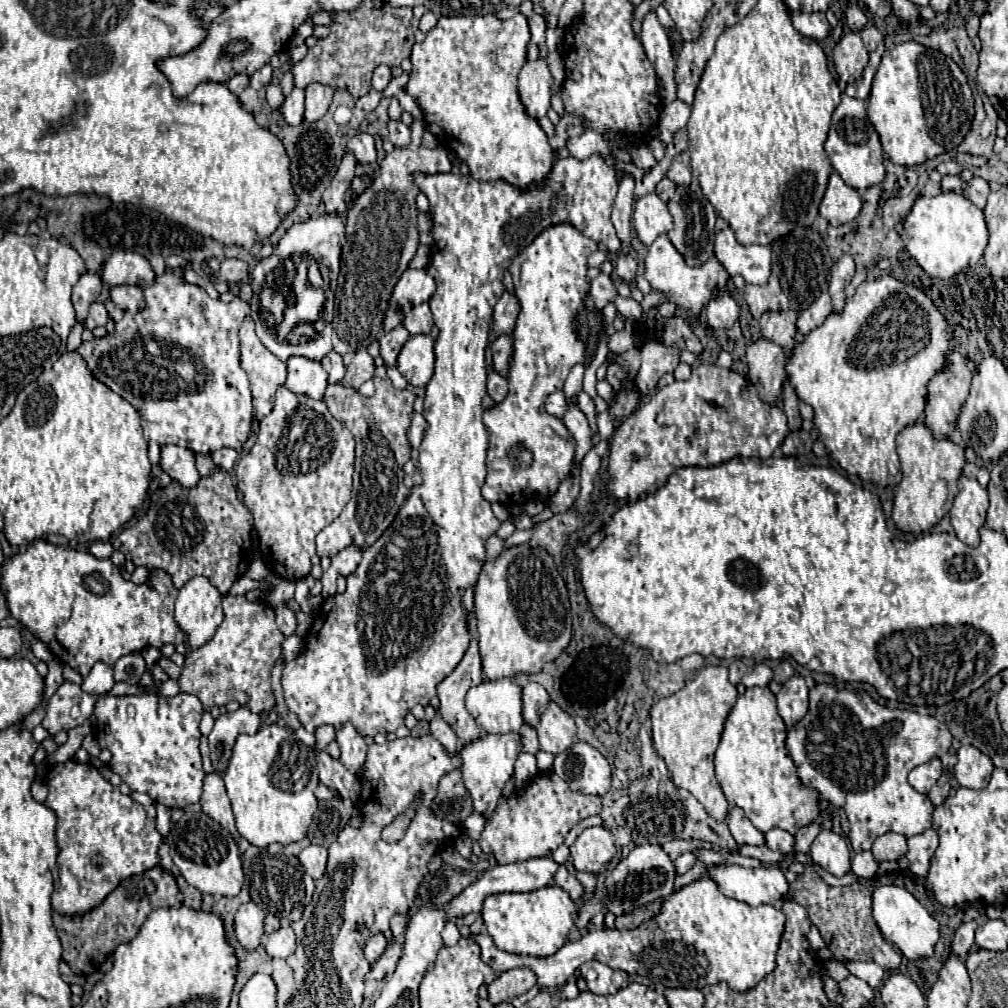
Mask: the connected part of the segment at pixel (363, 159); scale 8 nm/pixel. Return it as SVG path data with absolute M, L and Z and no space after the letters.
M357 133L349 139L347 151L353 151L355 159L359 163L371 163L375 161L375 139L369 133Z

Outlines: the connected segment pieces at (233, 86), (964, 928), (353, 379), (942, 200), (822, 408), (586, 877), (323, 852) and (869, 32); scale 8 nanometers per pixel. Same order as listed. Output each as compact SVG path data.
M235 75L235 77L231 77L227 83L225 83L225 87L233 93L233 95L241 95L243 93L243 89L245 87L249 87L249 75Z
M969 921L969 923L963 923L963 925L955 931L955 937L953 937L953 943L951 943L951 951L953 951L957 957L965 957L967 951L971 949L975 929L977 929L977 923L975 923L975 921Z
M361 349L355 353L351 365L347 367L345 373L345 383L353 389L359 389L361 383L365 383L367 379L371 379L375 373L375 363L373 357L367 353L367 349Z
M939 193L935 197L919 197L915 201L915 205L911 207L911 213L907 215L905 221L905 247L911 253L911 257L923 267L923 271L931 277L937 279L951 279L953 275L961 273L967 267L973 267L979 263L985 247L987 247L987 225L985 225L985 217L983 211L979 207L975 207L969 199L965 199L959 193Z
M889 273L881 275L881 277L875 277L875 279L867 279L865 283L861 283L853 295L853 299L845 305L843 313L841 315L835 315L831 313L823 325L815 327L813 331L809 331L807 335L803 335L801 339L795 341L795 345L787 351L787 363L785 363L785 373L787 373L787 379L791 383L791 387L795 389L797 397L811 405L813 411L815 411L815 417L813 417L813 423L817 425L819 429L819 437L825 445L825 449L829 451L829 455L849 473L849 475L857 475L861 477L863 481L869 481L873 485L879 485L879 487L895 487L901 483L901 471L899 471L899 457L897 457L897 451L895 451L895 437L897 433L901 433L907 425L913 425L921 419L923 415L923 409L925 409L925 383L929 383L929 379L941 371L941 367L945 367L945 351L949 351L949 347L955 347L955 341L951 339L951 333L949 333L949 327L947 327L947 321L943 317L943 313L935 307L935 303L917 287L913 285L905 285L901 281L897 281L895 277L891 277Z
M573 864L567 865L567 867L569 872L581 881L586 892L593 893L595 891L597 883L595 874L589 872L579 872L574 868Z
M309 845L299 853L299 861L313 879L319 879L325 873L327 849L321 845Z
M871 23L861 31L861 37L863 37L863 43L865 43L869 53L873 53L877 49L877 45L883 43L883 33L879 33L879 29Z

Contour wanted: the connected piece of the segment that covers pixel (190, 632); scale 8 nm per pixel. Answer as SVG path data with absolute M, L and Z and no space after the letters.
M201 575L189 579L179 589L179 595L175 599L175 621L187 633L187 647L189 649L201 647L205 641L209 641L215 635L215 629L223 621L221 599L223 599L223 595L215 589L215 585L211 585L211 581L207 577L201 577Z

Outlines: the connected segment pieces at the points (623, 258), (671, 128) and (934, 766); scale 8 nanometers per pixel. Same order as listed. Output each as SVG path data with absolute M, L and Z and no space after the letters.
M619 255L619 261L617 261L617 265L615 265L615 271L617 271L617 275L623 279L623 281L627 281L627 283L633 283L635 281L635 273L637 273L637 263L635 263L635 259L631 257L631 255Z
M673 101L669 103L665 109L663 109L663 119L659 123L659 129L661 129L661 141L665 145L671 143L673 139L673 133L681 127L687 125L691 117L691 105L685 103L685 101Z
M931 759L929 763L923 763L923 765L915 767L915 769L909 773L909 785L911 785L915 791L927 795L927 793L931 791L933 783L939 779L939 775L941 775L943 769L945 769L945 767L943 767L943 763L941 763L939 759Z

